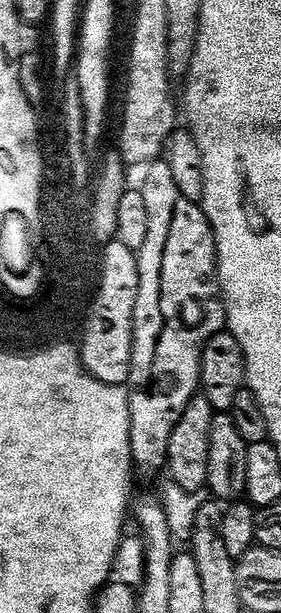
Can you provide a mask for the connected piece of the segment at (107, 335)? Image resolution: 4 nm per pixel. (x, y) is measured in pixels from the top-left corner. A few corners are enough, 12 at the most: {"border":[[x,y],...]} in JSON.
{"border":[[109,241],[103,290],[78,339],[98,381],[127,384],[136,252]]}

